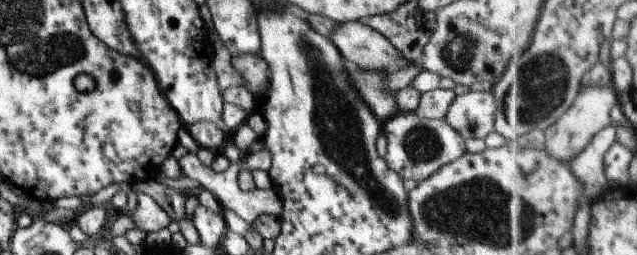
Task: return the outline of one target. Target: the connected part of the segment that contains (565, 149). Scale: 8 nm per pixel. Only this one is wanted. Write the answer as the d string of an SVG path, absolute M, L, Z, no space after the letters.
M590 80L587 82L591 86L583 85L582 91L571 110L567 111L567 114L562 119L559 119L555 126L552 126L542 135L543 147L547 149L552 157L563 162L573 163L580 154L583 154L594 141L594 138L603 129L613 124L611 111L617 105L621 105L620 94L614 84L609 86L593 86Z

